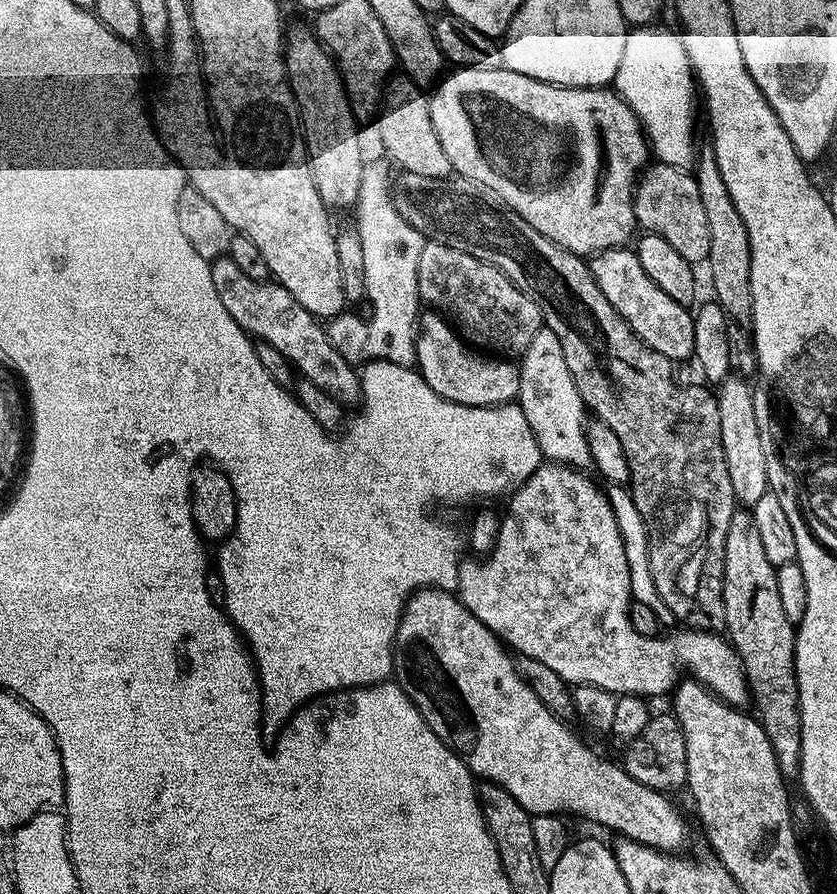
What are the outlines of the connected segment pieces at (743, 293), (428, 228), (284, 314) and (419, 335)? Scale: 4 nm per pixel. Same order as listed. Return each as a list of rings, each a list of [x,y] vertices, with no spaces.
[[[711,146],[699,149],[694,165],[694,175],[698,182],[698,194],[702,197],[702,206],[706,210],[706,218],[710,218],[710,254],[706,261],[706,269],[712,275],[712,292],[714,300],[724,308],[728,318],[736,322],[748,322],[752,318],[752,291],[750,290],[750,234],[746,230],[746,222],[742,222],[742,214],[738,214],[738,206],[734,206],[734,198],[730,198],[730,190],[726,190],[726,182],[722,182],[722,170],[718,170],[716,155]]]
[[[400,170],[391,177],[390,191],[398,214],[402,214],[402,218],[406,218],[406,222],[410,226],[414,226],[414,230],[418,230],[433,244],[445,244],[454,250],[474,254],[474,258],[478,258],[482,262],[490,262],[495,268],[502,270],[502,274],[506,274],[506,278],[510,278],[514,282],[514,286],[518,286],[518,290],[525,292],[535,302],[540,311],[543,327],[554,330],[554,334],[558,334],[558,341],[562,344],[563,357],[566,358],[566,364],[569,366],[570,374],[576,383],[578,394],[584,401],[585,409],[595,419],[610,426],[610,430],[614,430],[614,434],[618,434],[618,442],[622,442],[622,450],[626,450],[626,462],[630,466],[632,501],[634,506],[638,506],[642,518],[646,522],[650,574],[654,578],[654,586],[658,590],[662,602],[666,602],[666,606],[672,611],[673,621],[679,622],[681,620],[684,623],[681,625],[687,626],[689,629],[723,629],[726,618],[726,610],[724,609],[724,551],[726,550],[726,536],[730,530],[732,515],[738,510],[738,501],[734,494],[734,486],[730,486],[730,470],[726,466],[726,454],[722,450],[721,419],[718,418],[717,397],[712,394],[708,397],[699,396],[698,393],[683,388],[672,377],[673,361],[648,346],[623,320],[618,311],[614,310],[614,306],[606,300],[606,295],[602,294],[598,282],[592,277],[585,257],[576,256],[570,250],[550,242],[550,238],[538,234],[538,230],[534,230],[534,226],[530,226],[530,222],[526,222],[526,218],[522,218],[513,208],[502,203],[489,188],[484,188],[478,182],[467,180],[464,176],[455,174],[442,178],[422,178],[422,174],[410,174]]]
[[[225,254],[211,261],[210,278],[214,278],[214,291],[230,318],[242,326],[249,336],[262,343],[269,343],[284,355],[303,379],[314,382],[318,390],[326,390],[342,405],[351,406],[362,396],[362,376],[348,365],[348,360],[332,345],[332,340],[320,329],[321,321],[310,315],[281,284],[271,279],[250,278]]]
[[[421,311],[416,329],[415,367],[434,394],[466,406],[490,408],[497,404],[511,404],[520,394],[520,370],[508,360],[511,359],[497,358],[469,346],[441,313]]]

